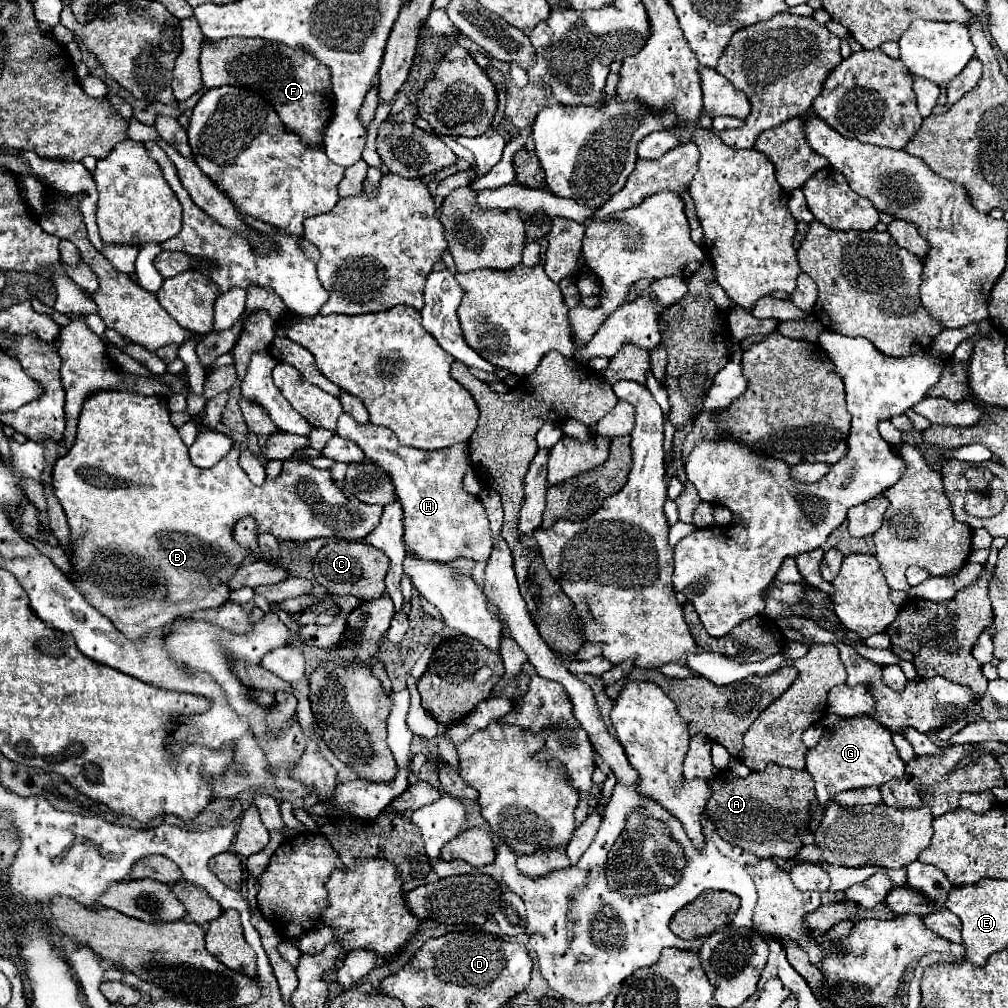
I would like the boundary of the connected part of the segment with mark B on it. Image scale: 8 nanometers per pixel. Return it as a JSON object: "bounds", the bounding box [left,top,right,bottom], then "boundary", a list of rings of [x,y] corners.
{"bounds":[53,391,383,639],"boundary":[[[99,391],[93,397],[89,397],[89,401],[85,401],[85,407],[79,417],[77,441],[71,447],[71,451],[67,455],[63,455],[53,467],[53,487],[55,487],[57,499],[61,501],[63,511],[67,515],[67,523],[69,523],[71,555],[75,559],[75,561],[69,561],[71,563],[71,583],[97,611],[101,611],[105,617],[109,617],[113,621],[113,625],[119,631],[123,631],[129,639],[139,639],[143,633],[153,631],[163,625],[169,625],[177,617],[191,615],[193,611],[221,607],[229,599],[231,589],[229,589],[229,585],[225,585],[225,581],[229,581],[229,577],[233,577],[233,573],[237,573],[237,565],[241,565],[241,561],[245,561],[245,557],[251,555],[249,549],[241,549],[233,537],[233,525],[237,525],[237,521],[241,521],[241,517],[253,517],[257,521],[257,531],[259,533],[267,531],[267,533],[275,535],[275,539],[279,543],[281,541],[311,541],[311,539],[319,539],[319,537],[337,537],[337,539],[345,539],[345,541],[359,541],[359,539],[367,537],[379,525],[379,519],[383,513],[381,505],[367,505],[367,503],[357,501],[355,497],[347,499],[345,493],[333,481],[331,469],[315,469],[305,461],[283,463],[283,471],[275,479],[267,477],[263,485],[253,485],[249,481],[249,477],[245,475],[245,471],[239,467],[237,457],[231,457],[231,453],[225,459],[221,459],[215,467],[199,469],[191,463],[191,459],[187,455],[187,445],[181,441],[177,429],[169,421],[167,399],[157,397],[157,395],[151,395],[151,397],[137,395],[131,391]]]}

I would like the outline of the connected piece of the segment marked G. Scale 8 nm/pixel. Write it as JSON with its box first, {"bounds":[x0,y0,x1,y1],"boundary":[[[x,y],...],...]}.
{"bounds":[805,715,905,805],"boundary":[[[857,715],[837,721],[833,729],[825,728],[815,749],[807,751],[805,769],[811,773],[815,781],[817,799],[821,805],[831,801],[839,791],[883,785],[895,777],[903,775],[905,763],[901,761],[889,729],[877,723],[869,715]]]}

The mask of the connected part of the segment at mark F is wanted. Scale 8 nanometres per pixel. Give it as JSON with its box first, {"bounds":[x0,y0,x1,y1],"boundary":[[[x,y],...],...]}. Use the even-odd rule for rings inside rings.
{"bounds":[199,37,333,149],"boundary":[[[229,37],[205,43],[199,63],[205,89],[235,85],[257,91],[273,105],[289,133],[297,133],[301,143],[309,149],[323,149],[325,125],[333,117],[333,89],[329,67],[321,65],[321,61],[317,61],[313,55],[273,41]]]}

